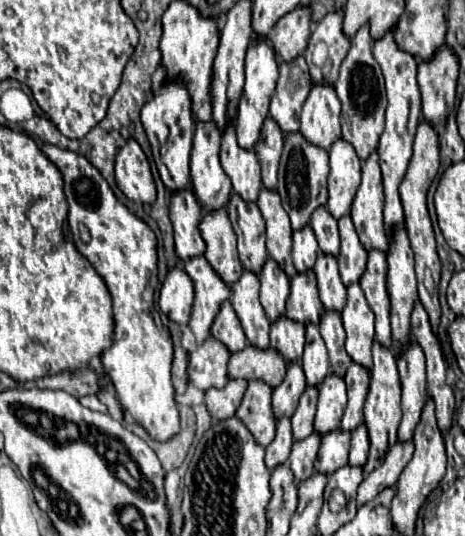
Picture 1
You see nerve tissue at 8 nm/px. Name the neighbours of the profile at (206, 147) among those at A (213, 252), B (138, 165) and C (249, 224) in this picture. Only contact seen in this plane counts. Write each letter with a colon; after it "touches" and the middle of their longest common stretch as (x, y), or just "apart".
A: touches (214, 210)
B: apart
C: touches (228, 200)

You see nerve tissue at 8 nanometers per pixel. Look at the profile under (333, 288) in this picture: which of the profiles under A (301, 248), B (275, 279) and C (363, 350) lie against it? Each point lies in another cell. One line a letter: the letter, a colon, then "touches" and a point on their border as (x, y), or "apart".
A: touches (316, 259)
B: apart
C: touches (345, 299)

